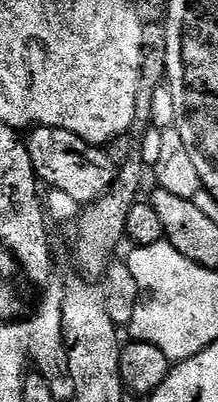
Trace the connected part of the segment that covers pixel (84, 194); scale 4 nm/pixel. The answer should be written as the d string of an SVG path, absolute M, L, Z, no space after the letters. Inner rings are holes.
M36 127L25 136L28 157L32 157L32 169L47 188L68 193L76 205L95 203L114 184L119 168L110 160L101 146L89 143L68 129Z

